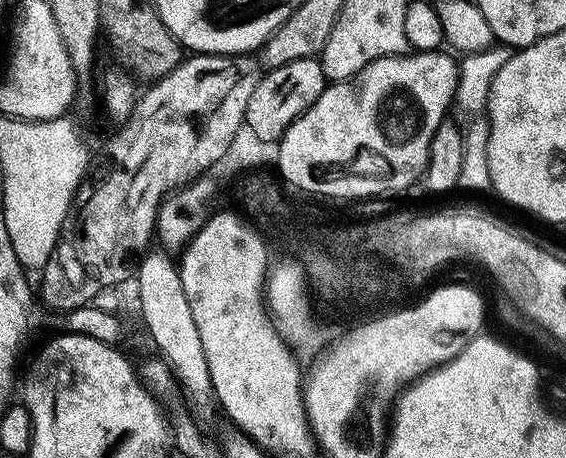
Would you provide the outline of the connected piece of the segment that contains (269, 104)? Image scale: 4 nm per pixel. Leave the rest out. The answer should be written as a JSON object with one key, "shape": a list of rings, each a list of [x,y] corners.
{"shape":[[[321,59],[297,60],[271,68],[261,77],[248,101],[245,125],[256,130],[258,138],[265,142],[277,142],[286,129],[314,105],[326,87],[328,81],[322,72]]]}

